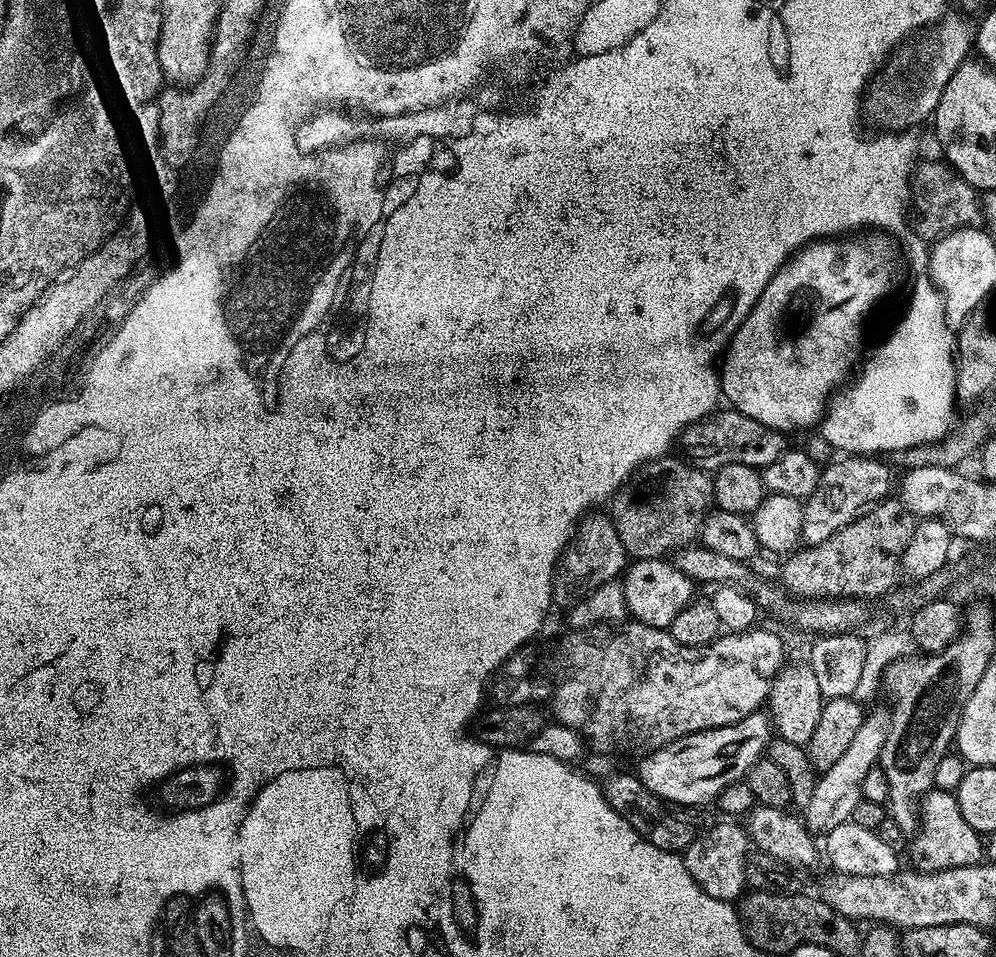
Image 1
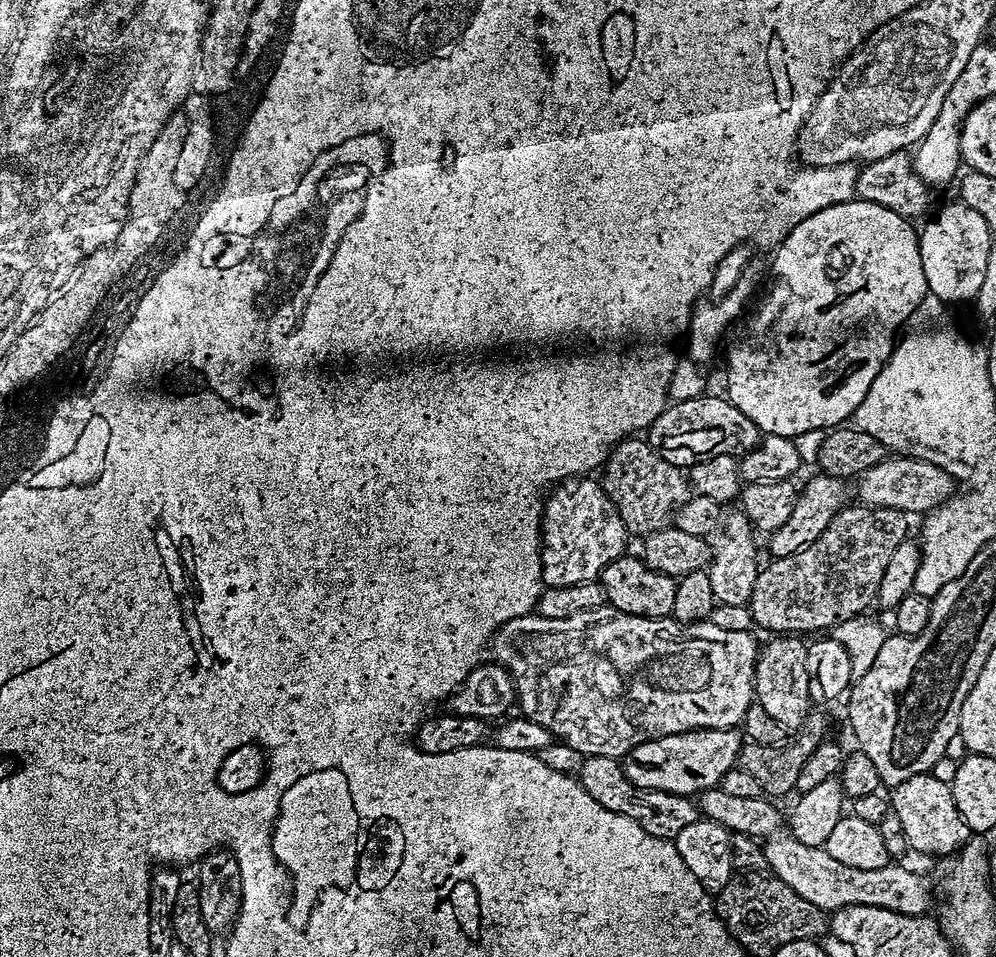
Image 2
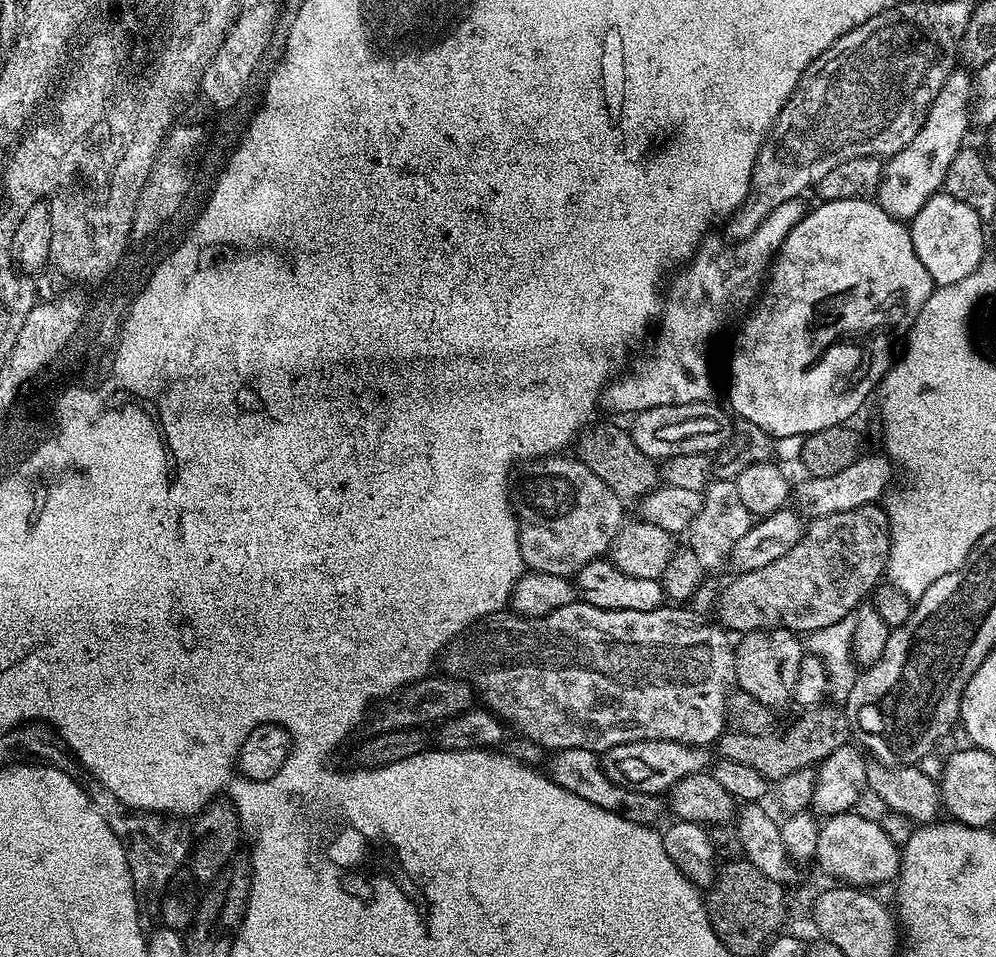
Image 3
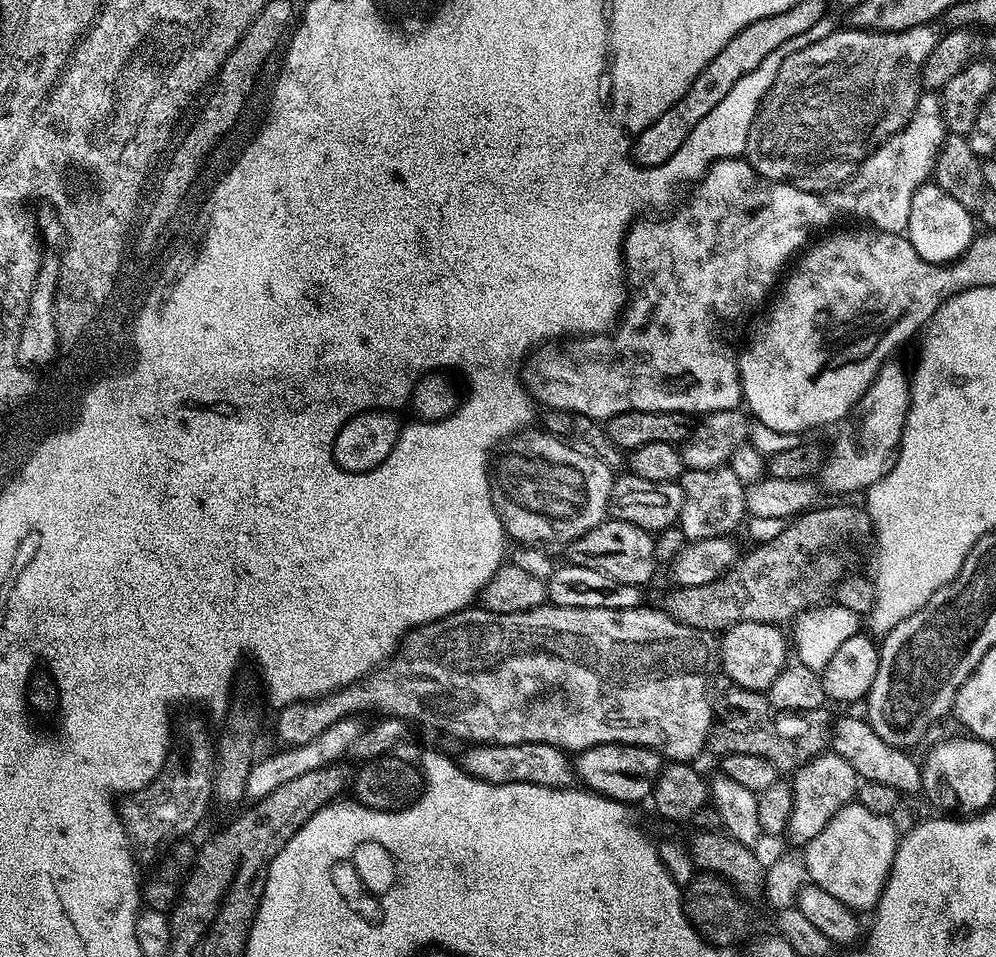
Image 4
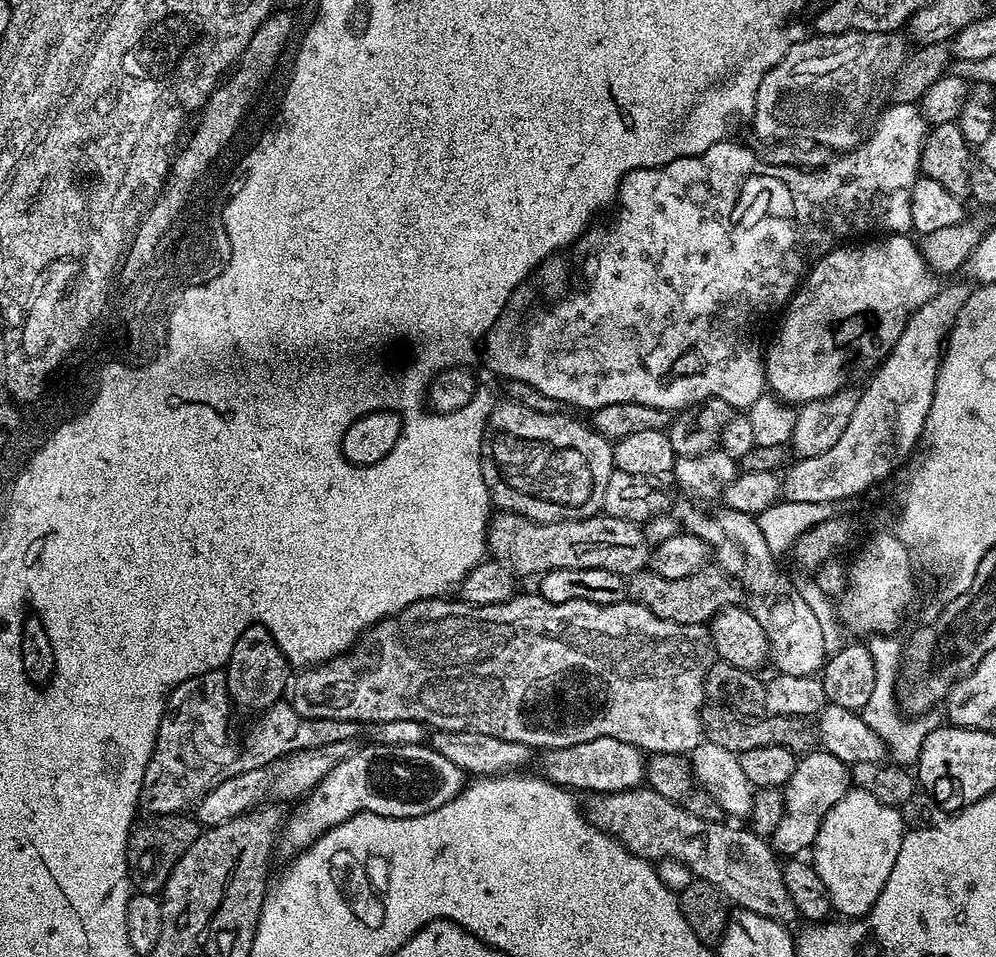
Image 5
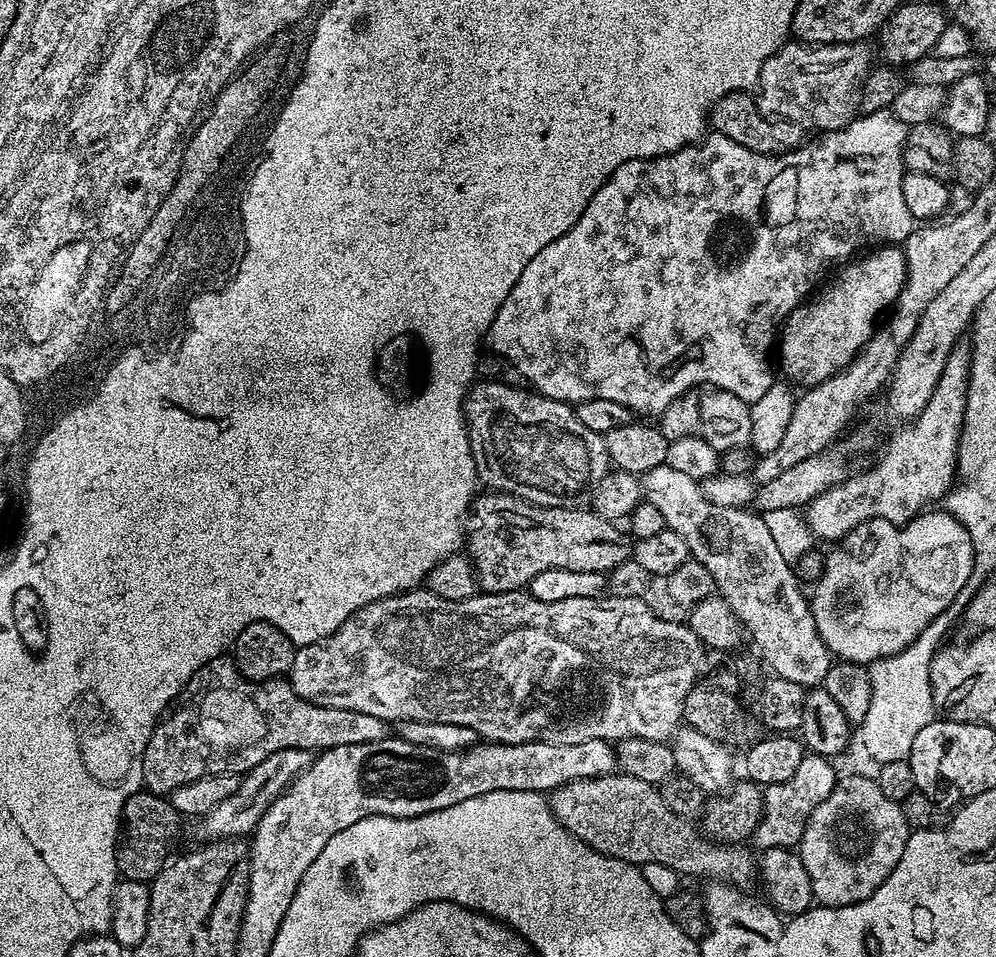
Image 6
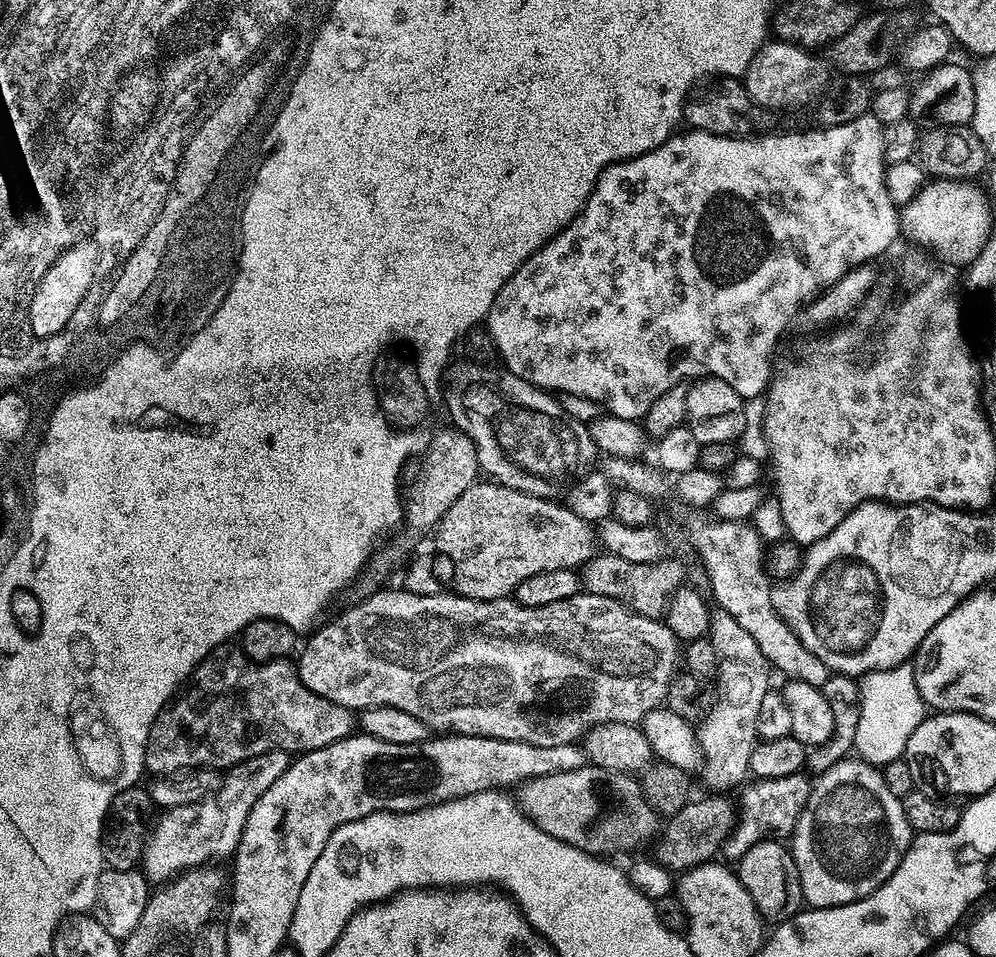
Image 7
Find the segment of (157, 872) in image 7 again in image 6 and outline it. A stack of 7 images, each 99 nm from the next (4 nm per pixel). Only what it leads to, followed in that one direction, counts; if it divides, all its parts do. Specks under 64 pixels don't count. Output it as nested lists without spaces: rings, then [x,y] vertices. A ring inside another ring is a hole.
[[[306,748],[278,750],[278,754],[270,754],[270,758],[262,758],[258,766],[243,773],[238,790],[226,802],[214,806],[214,810],[207,812],[199,821],[200,832],[205,836],[203,839],[211,842],[251,837],[262,814],[266,814],[266,810],[280,797],[281,792],[312,765],[313,759],[313,753]]]

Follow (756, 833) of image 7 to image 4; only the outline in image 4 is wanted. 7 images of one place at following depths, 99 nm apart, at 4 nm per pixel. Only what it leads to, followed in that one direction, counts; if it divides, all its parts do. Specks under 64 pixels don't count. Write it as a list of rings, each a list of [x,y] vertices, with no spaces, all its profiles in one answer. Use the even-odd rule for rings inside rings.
[[[823,754],[806,761],[797,768],[791,777],[792,813],[788,823],[787,835],[793,836],[800,846],[807,845],[814,839],[846,805],[853,803],[858,792],[858,777],[856,771],[846,762],[846,758],[835,754]]]

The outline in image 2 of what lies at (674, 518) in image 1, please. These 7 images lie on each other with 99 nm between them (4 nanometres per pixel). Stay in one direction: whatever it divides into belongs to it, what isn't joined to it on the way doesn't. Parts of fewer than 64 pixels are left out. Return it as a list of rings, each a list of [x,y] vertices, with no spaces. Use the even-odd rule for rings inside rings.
[[[625,438],[608,453],[608,459],[602,465],[602,485],[604,493],[614,502],[618,514],[622,518],[624,528],[633,536],[643,538],[649,532],[656,532],[659,528],[665,527],[673,519],[674,513],[685,500],[690,496],[690,480],[687,475],[666,458],[662,458],[644,438]]]

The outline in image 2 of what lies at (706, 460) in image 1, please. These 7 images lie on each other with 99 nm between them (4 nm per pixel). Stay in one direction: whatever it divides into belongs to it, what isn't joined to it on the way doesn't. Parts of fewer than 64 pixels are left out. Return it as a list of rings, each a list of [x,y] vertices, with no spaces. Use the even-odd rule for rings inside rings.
[[[705,394],[669,403],[646,429],[646,439],[658,455],[666,458],[666,462],[684,470],[706,456],[726,454],[740,458],[760,443],[762,433],[723,395]]]

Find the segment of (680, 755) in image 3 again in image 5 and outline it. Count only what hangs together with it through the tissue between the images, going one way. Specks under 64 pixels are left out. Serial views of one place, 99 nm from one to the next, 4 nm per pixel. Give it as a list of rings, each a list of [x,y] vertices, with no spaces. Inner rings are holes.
[[[590,738],[590,742],[578,742],[578,746],[549,748],[543,756],[543,779],[569,790],[581,788],[587,794],[621,792],[641,787],[646,780],[645,753],[618,738]]]

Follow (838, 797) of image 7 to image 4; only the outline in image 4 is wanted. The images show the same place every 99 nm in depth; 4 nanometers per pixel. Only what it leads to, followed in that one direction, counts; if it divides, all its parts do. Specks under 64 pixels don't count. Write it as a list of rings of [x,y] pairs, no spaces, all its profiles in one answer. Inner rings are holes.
[[[858,802],[848,804],[814,839],[808,841],[803,849],[802,863],[806,876],[826,894],[834,894],[847,908],[864,914],[864,911],[875,909],[884,892],[884,884],[888,880],[888,871],[892,868],[892,860],[896,856],[898,833],[891,819],[882,814],[866,810]]]

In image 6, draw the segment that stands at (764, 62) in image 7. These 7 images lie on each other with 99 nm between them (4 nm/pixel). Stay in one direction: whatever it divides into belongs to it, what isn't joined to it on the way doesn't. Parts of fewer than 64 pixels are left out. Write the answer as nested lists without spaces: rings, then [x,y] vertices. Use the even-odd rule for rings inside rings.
[[[799,42],[785,43],[783,48],[772,55],[762,66],[760,71],[760,82],[758,85],[758,103],[760,111],[767,117],[786,119],[800,125],[805,130],[820,128],[819,130],[835,130],[845,128],[854,118],[848,112],[844,104],[844,84],[842,80],[842,70],[838,66],[844,66],[844,56],[842,56],[842,44],[818,44],[809,46]]]

